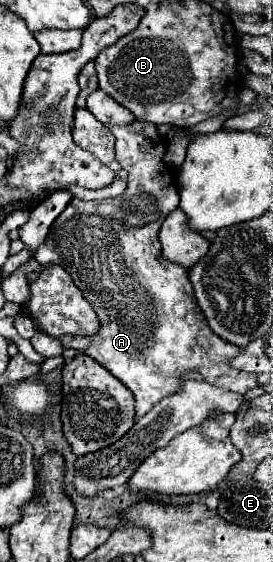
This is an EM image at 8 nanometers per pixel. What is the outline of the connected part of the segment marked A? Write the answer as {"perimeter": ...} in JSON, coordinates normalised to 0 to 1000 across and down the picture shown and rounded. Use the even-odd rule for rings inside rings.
{"perimeter":[[[487,217],[465,224],[407,224],[407,235],[429,246],[429,285],[443,299],[473,306],[465,338],[443,349],[385,356],[297,359],[289,352],[267,352],[194,395],[172,427],[121,452],[121,459],[150,473],[179,466],[223,470],[260,488],[282,512],[304,516],[311,530],[333,537],[377,577],[370,587],[341,598],[231,598],[231,616],[326,630],[429,676],[443,676],[495,705],[502,740],[531,740],[575,715],[641,701],[670,687],[663,669],[700,658],[751,665],[751,680],[766,680],[773,687],[894,703],[919,687],[941,687],[941,665],[912,665],[846,651],[846,641],[883,626],[883,619],[824,609],[766,587],[751,562],[736,559],[714,537],[685,480],[612,466],[590,456],[582,406],[597,399],[597,388],[656,367],[641,299],[626,292],[604,292],[597,285],[612,267],[604,246],[575,235],[568,221],[516,217]]]}

